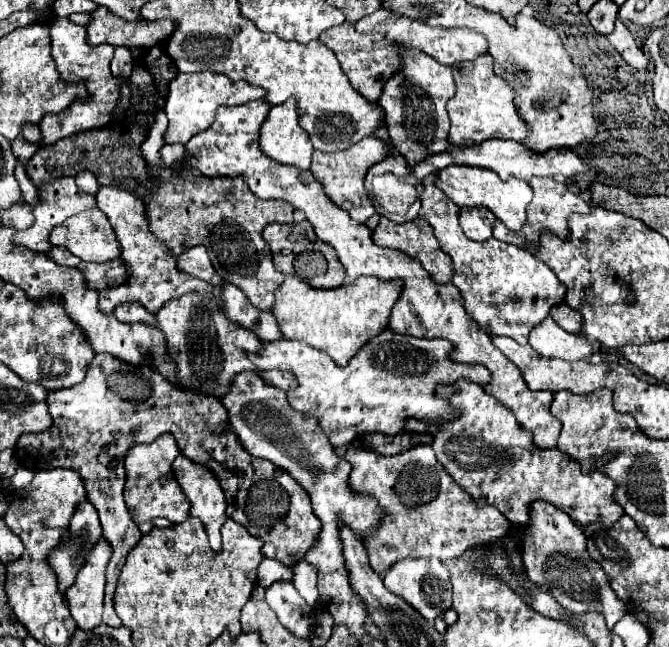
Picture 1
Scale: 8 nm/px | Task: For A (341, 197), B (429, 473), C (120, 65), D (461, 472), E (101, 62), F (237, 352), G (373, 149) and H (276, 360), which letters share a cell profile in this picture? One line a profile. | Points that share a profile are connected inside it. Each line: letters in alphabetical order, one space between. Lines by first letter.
A G
B
C
D
E
F
H

